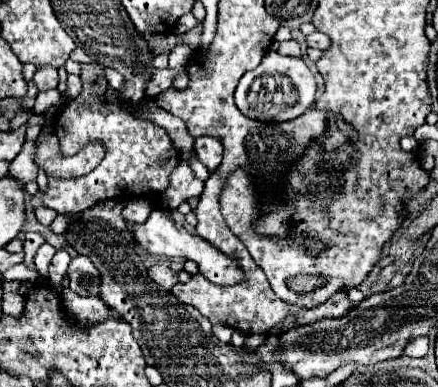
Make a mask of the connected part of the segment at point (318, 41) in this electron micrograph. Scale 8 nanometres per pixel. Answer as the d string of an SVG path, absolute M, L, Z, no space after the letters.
M312 32L306 36L306 44L312 48L318 48L318 50L326 50L326 48L330 48L330 38L322 32Z

